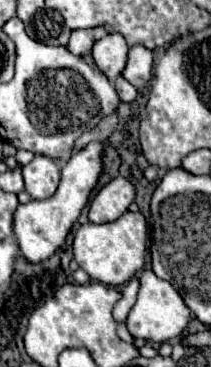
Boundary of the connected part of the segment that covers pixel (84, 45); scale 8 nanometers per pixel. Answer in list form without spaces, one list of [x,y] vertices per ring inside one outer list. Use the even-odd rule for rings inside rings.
[[[103,25],[101,27],[93,27],[93,29],[77,29],[77,31],[71,33],[67,49],[73,55],[87,55],[87,53],[91,53],[93,43],[97,39],[101,39],[103,35],[107,35],[107,29]]]

